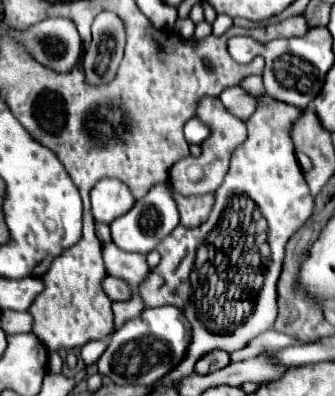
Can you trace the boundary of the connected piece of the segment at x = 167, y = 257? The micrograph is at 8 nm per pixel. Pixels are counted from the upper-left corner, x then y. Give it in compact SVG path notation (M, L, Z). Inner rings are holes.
M266 94L258 98L256 112L246 120L248 140L232 154L228 176L224 184L216 190L216 204L208 220L192 230L176 226L172 236L166 236L160 242L160 264L150 270L148 280L144 280L144 288L140 288L140 294L146 306L172 304L180 308L192 324L192 344L188 346L188 356L176 366L176 370L172 370L172 376L166 376L164 380L190 376L200 356L212 350L236 352L274 324L278 314L276 284L282 272L284 248L290 236L304 226L314 210L314 198L310 196L310 190L302 176L302 168L296 160L294 144L286 134L290 132L296 116L300 116L300 110L292 108L290 104L270 100L270 96Z

